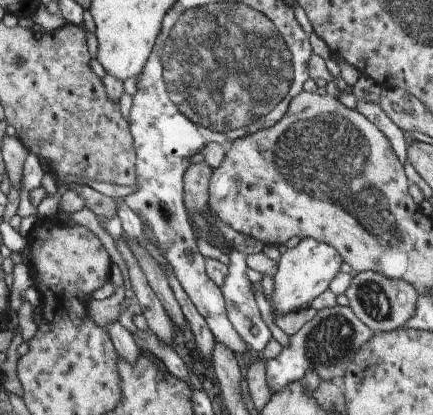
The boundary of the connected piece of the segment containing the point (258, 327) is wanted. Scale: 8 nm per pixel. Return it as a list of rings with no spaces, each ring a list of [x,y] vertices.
[[[232,249],[229,254],[229,265],[227,268],[227,275],[224,277],[220,287],[226,303],[227,317],[235,331],[239,334],[239,337],[243,338],[249,347],[255,349],[255,351],[263,351],[265,346],[272,340],[272,334],[267,324],[263,322],[263,318],[261,318],[254,293],[251,290],[252,283],[247,277],[246,255]]]

